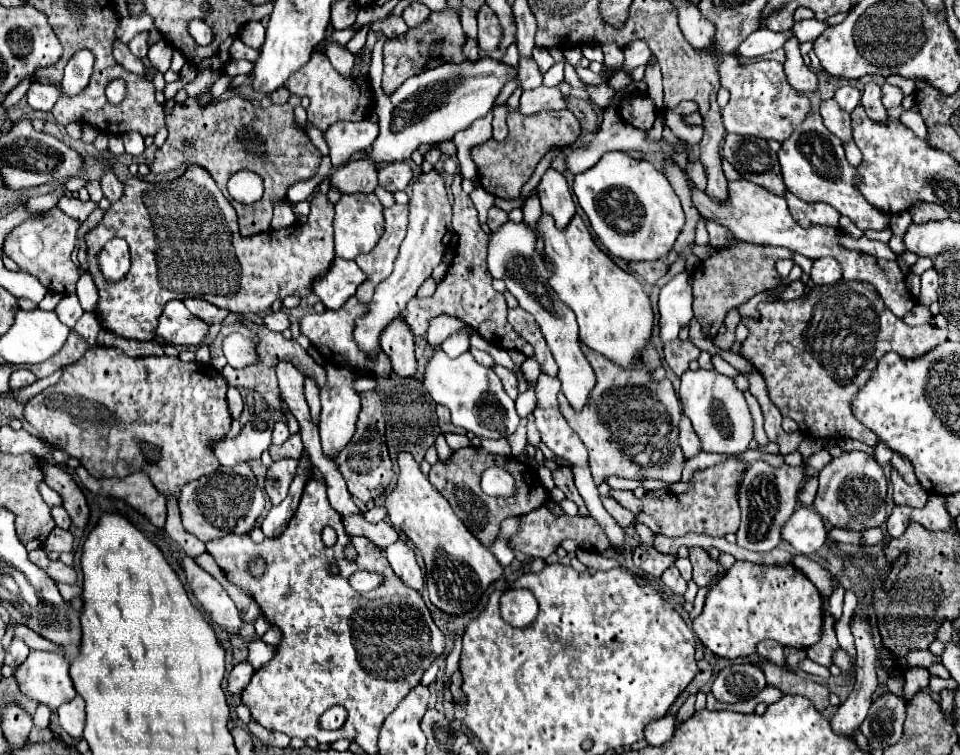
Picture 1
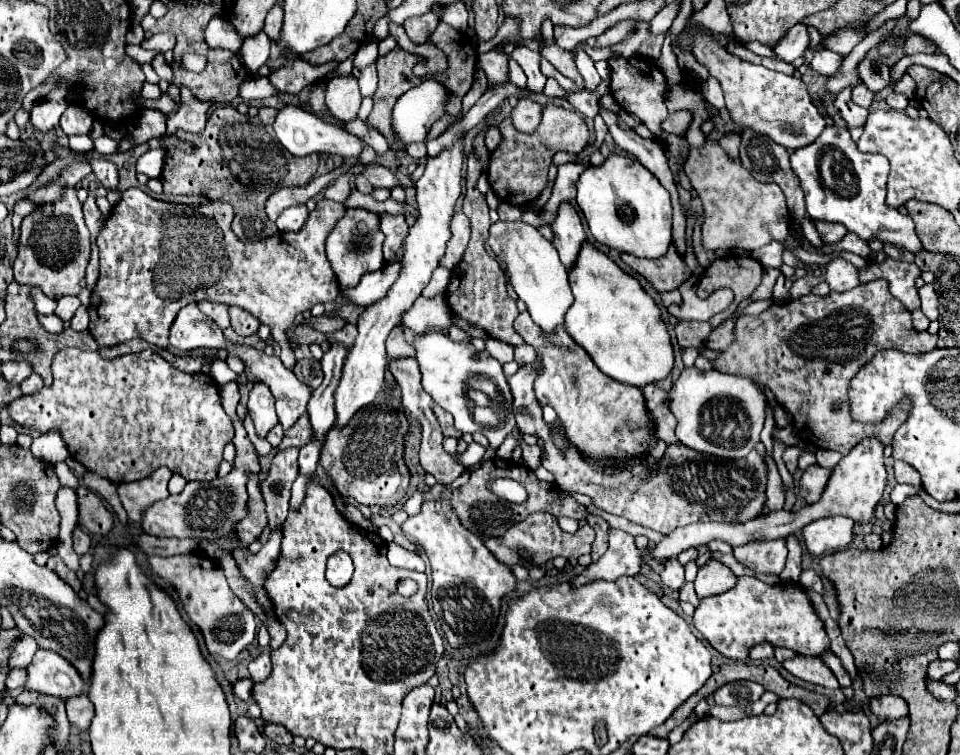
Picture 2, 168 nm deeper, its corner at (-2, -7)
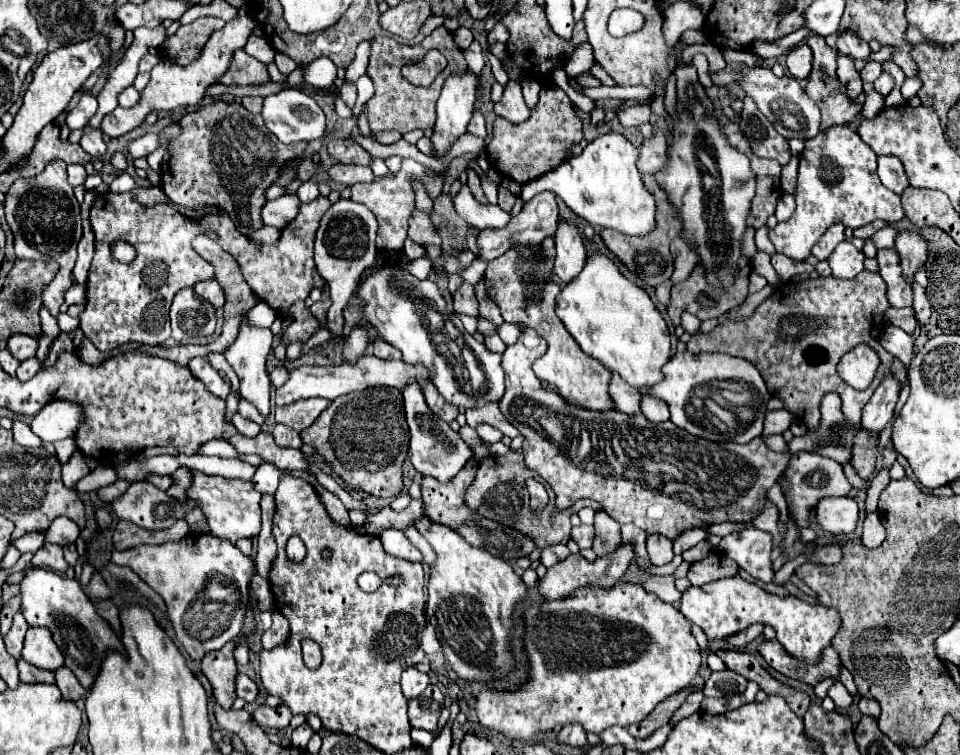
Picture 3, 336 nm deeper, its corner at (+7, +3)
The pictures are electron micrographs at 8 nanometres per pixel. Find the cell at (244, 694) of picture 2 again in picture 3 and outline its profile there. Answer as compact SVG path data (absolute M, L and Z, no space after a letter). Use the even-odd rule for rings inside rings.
M237 674L235 684L237 684L237 696L239 698L243 698L245 702L253 702L255 700L257 686L255 686L255 682L247 674Z

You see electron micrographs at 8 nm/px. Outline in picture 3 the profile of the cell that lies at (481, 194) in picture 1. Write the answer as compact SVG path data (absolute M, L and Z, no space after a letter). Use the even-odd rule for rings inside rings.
M507 250L501 258L495 258L489 262L485 272L485 282L489 284L489 296L497 302L501 308L501 316L509 324L517 324L523 328L533 328L541 338L547 340L547 352L535 360L533 372L535 376L553 386L569 406L585 406L585 410L615 410L613 400L609 398L609 382L611 372L597 362L595 358L583 354L583 350L577 346L573 336L565 330L563 322L555 314L555 296L561 290L561 284L553 276L553 260L545 254L541 262L531 266L519 268L517 264L517 252Z

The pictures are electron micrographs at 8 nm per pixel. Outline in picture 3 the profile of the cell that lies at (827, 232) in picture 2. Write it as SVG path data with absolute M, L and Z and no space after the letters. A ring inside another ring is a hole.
M839 222L837 224L833 224L833 226L829 226L829 230L825 230L825 234L817 240L817 244L813 246L813 250L811 250L811 254L813 256L817 256L819 260L827 260L829 258L829 254L833 252L833 248L839 244L839 242L843 242L845 240L845 226L841 226Z

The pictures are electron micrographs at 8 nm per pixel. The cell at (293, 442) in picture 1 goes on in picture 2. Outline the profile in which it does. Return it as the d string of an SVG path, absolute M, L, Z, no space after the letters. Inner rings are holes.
M304 414L304 416L298 418L298 422L296 422L292 428L288 428L288 430L284 432L284 438L282 438L282 444L278 446L278 450L282 450L282 448L292 448L292 446L302 448L304 444L308 444L308 442L312 442L312 440L314 440L314 430L312 430L310 418Z

